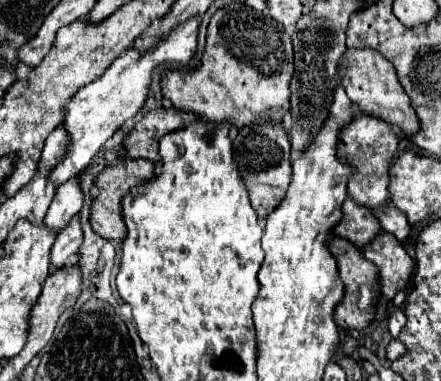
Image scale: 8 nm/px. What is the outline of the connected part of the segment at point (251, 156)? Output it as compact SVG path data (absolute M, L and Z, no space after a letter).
M265 124L239 130L233 140L233 160L239 168L239 174L247 186L251 206L259 218L267 218L283 200L287 186L291 182L291 162L289 162L289 140L281 126Z

